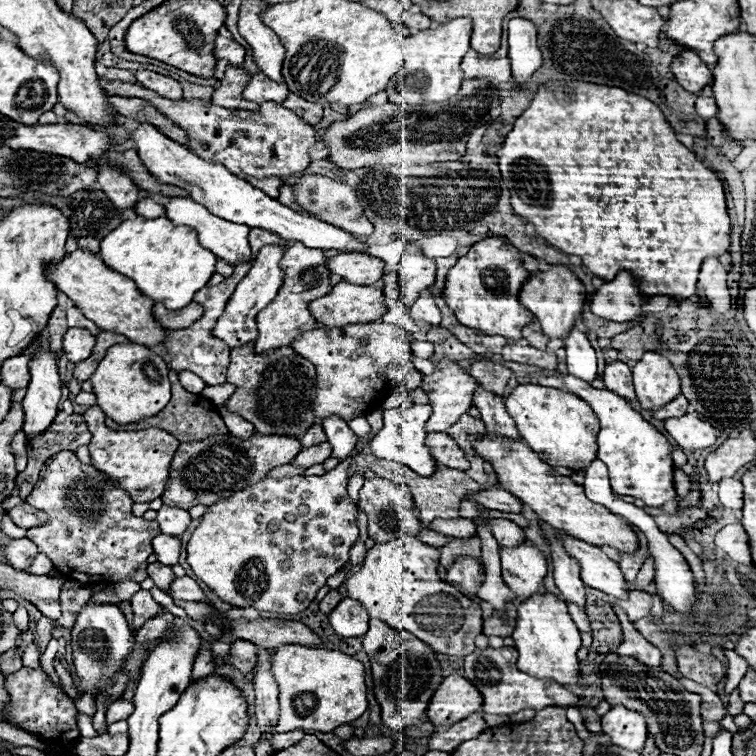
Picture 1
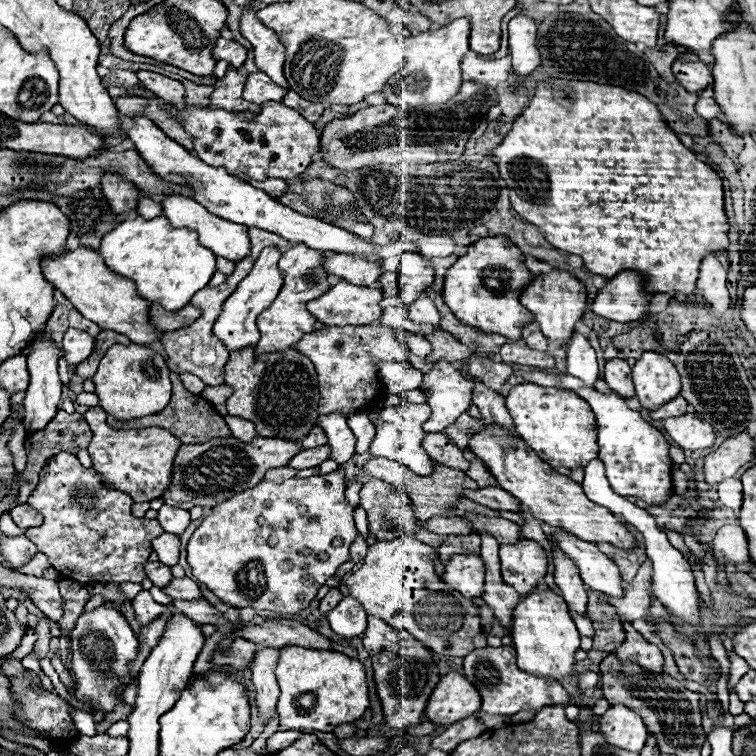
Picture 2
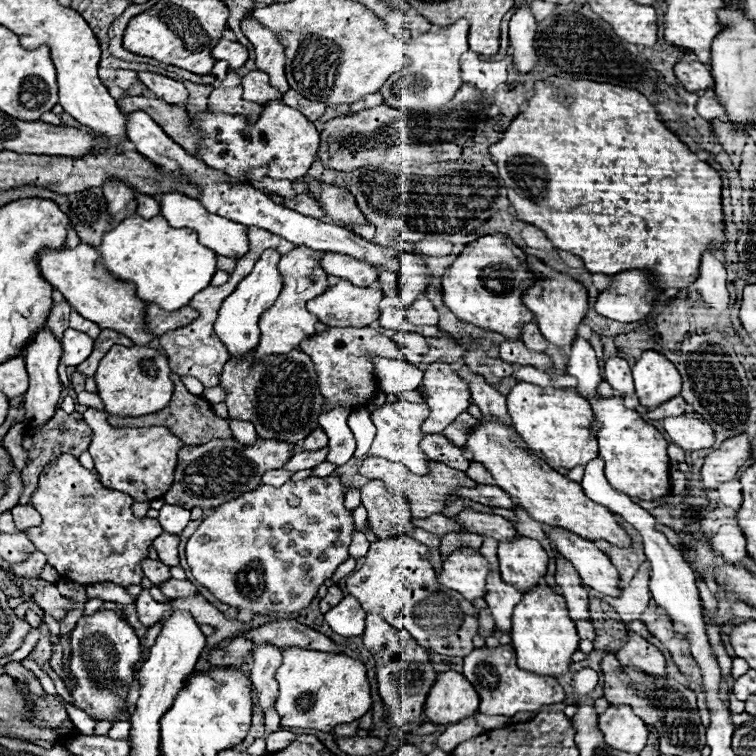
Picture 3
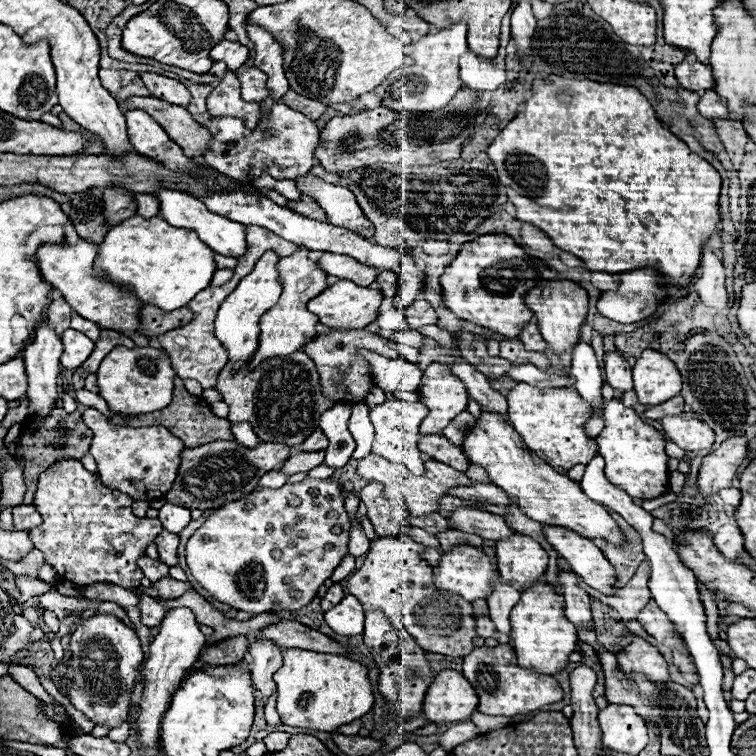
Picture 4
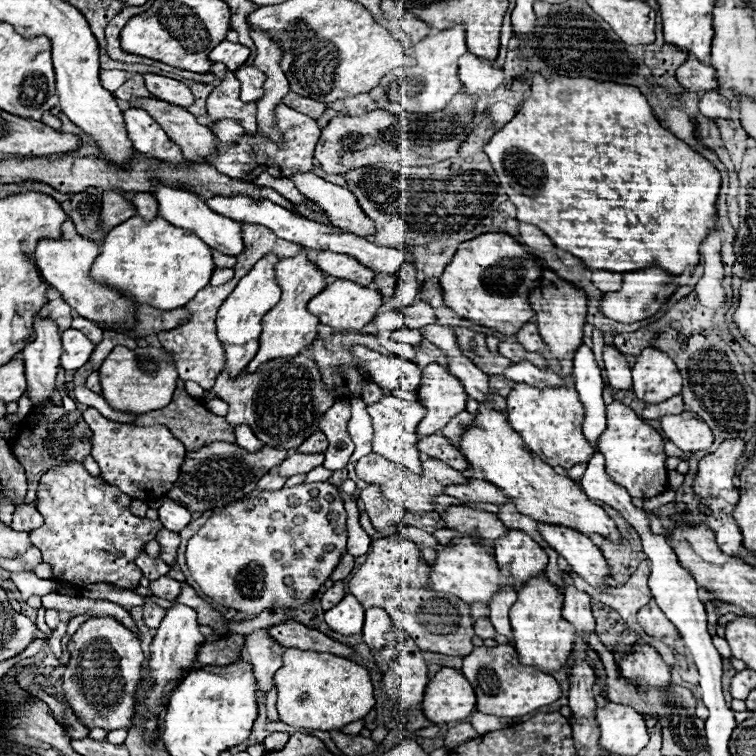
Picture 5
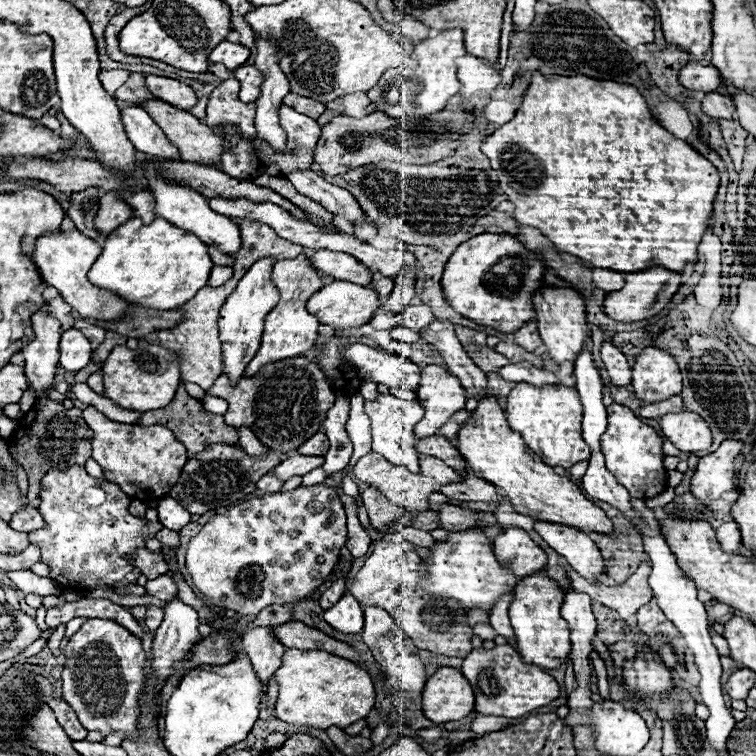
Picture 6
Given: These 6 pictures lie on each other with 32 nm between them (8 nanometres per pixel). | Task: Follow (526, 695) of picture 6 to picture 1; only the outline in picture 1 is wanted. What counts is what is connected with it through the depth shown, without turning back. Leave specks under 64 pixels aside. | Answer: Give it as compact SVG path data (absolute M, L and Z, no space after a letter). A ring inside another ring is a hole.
M502 646L502 648L486 648L486 650L474 650L472 654L468 654L464 658L464 672L466 678L482 692L484 696L484 704L482 710L486 714L516 714L520 710L542 710L546 706L576 706L586 722L586 728L594 734L600 734L600 716L594 712L594 708L590 704L586 704L584 700L580 700L578 696L570 694L564 686L556 684L554 680L540 680L534 678L530 674L524 674L516 668L516 658L518 652L512 646Z

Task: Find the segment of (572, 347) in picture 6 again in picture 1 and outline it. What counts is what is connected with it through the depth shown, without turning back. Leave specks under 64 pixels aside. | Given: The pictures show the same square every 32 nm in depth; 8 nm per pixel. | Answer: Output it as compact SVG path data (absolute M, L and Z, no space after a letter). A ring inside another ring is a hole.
M552 266L548 272L530 274L528 284L524 284L524 288L520 292L520 302L536 316L536 320L542 326L542 332L548 338L566 338L570 334L576 318L584 310L586 288L576 278L576 274L570 272L566 266Z

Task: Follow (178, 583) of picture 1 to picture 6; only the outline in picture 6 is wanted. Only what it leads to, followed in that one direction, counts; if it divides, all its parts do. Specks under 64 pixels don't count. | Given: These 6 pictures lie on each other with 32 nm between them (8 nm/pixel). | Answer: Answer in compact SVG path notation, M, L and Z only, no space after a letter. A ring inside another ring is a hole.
M158 576L154 580L148 580L148 584L144 588L146 588L146 596L158 598L158 600L170 600L178 592L178 588L170 576Z

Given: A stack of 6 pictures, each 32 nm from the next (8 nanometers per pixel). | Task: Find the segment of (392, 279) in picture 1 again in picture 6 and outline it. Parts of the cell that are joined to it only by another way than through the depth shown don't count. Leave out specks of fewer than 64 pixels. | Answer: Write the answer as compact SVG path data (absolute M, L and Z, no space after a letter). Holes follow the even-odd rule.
M374 274L372 276L372 286L374 290L378 292L378 296L386 298L392 294L392 288L394 288L394 280L388 280L386 276L380 276L380 274Z

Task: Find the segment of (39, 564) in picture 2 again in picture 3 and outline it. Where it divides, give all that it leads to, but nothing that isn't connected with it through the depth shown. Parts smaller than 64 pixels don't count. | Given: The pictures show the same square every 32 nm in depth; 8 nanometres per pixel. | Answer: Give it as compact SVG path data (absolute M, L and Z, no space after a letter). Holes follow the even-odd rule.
M34 550L24 562L20 564L10 564L10 572L18 574L18 576L30 576L30 578L38 578L42 568L46 564L46 556L38 550Z

